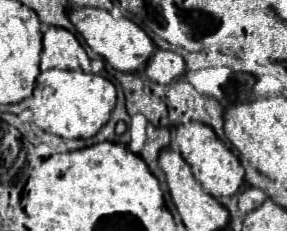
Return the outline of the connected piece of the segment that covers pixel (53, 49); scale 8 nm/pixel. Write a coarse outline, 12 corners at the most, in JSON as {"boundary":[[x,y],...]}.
{"boundary":[[48,26],[40,68],[88,72],[90,60],[70,30]]}

